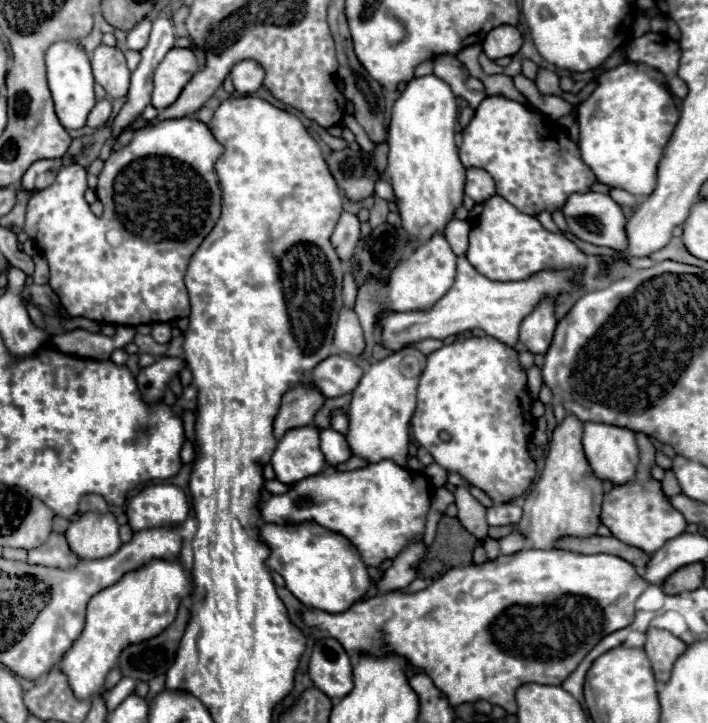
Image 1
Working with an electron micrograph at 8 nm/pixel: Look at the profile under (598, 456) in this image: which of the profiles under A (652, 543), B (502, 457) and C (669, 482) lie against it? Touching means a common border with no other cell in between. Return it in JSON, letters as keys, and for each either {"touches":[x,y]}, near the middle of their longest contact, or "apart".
{"A":{"touches":[637,464]},"B":"apart","C":"apart"}

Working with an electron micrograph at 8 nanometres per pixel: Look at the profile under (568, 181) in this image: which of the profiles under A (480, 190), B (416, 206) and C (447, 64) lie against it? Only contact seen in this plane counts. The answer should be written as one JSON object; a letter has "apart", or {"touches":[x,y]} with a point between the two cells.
{"A":{"touches":[489,175]},"B":{"touches":[461,160]},"C":{"touches":[481,101]}}

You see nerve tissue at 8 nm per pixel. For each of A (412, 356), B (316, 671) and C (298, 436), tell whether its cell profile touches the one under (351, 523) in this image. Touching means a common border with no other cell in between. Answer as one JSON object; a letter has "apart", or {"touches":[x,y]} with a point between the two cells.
{"A":{"touches":[388,459]},"B":"apart","C":{"touches":[309,475]}}

